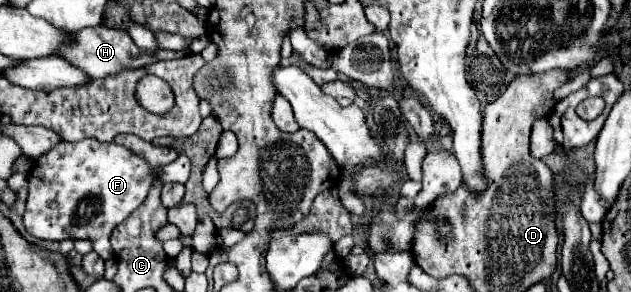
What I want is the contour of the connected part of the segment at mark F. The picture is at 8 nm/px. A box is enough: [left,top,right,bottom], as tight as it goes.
[24,139,190,261]

